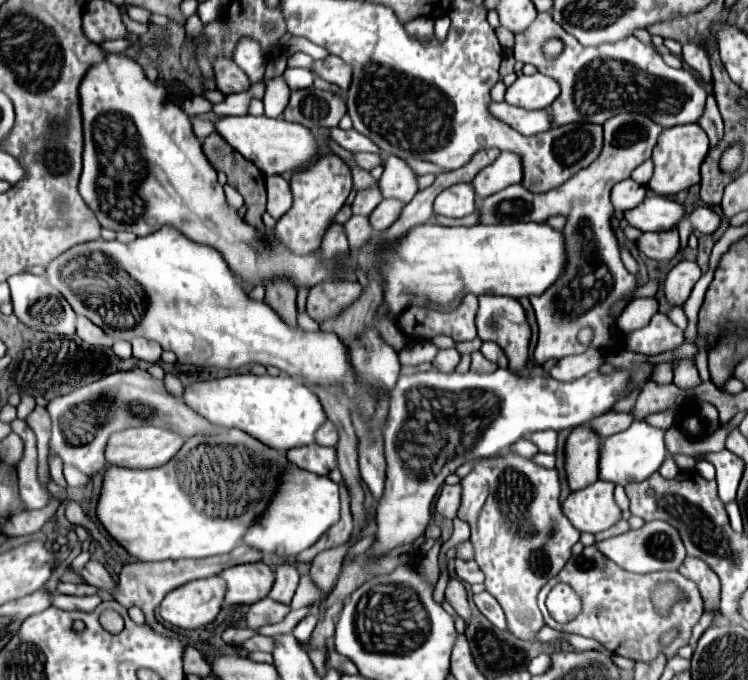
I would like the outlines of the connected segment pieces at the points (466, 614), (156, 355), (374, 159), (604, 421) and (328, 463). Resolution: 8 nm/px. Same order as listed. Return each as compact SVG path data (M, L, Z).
M450 579L448 587L446 587L446 601L454 607L454 611L464 619L470 621L470 607L468 607L468 595L466 589L462 585L462 581L458 579Z
M132 339L132 349L136 359L148 361L148 363L158 363L162 355L162 347L158 347L158 343L148 339Z
M354 153L354 163L360 167L360 169L366 169L366 171L370 171L370 169L374 169L376 165L380 165L380 157L378 155L374 155L374 153Z
M606 411L604 415L600 415L598 419L590 421L590 427L594 431L598 431L598 435L602 437L610 437L614 433L620 433L624 429L628 429L634 423L634 413L632 411Z
M304 445L288 451L290 463L296 467L316 473L316 475L328 475L332 469L336 469L336 449L334 447L322 447L322 445Z

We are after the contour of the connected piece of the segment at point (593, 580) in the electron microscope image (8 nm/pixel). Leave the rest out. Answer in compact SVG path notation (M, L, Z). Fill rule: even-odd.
M584 547L584 551L580 555L572 557L564 565L564 569L542 587L542 591L538 593L538 607L540 607L540 611L544 615L544 623L548 627L564 631L564 633L592 637L598 643L602 643L608 651L612 651L614 655L622 655L622 657L628 657L634 661L652 661L660 653L664 653L668 659L674 657L676 649L680 649L688 643L692 627L698 623L700 615L704 613L704 601L702 601L702 595L700 595L696 583L686 579L678 571L658 571L658 573L646 573L646 575L628 573L628 571L620 569L614 561L604 557L596 547ZM666 579L680 585L684 589L684 593L688 595L688 601L674 605L670 617L662 619L662 617L658 617L658 613L652 607L650 591L654 589L654 585L658 581L666 581ZM558 583L568 583L582 601L580 615L576 617L576 621L566 623L566 625L556 623L544 605L548 591ZM596 607L602 607L602 613L598 613ZM670 629L678 629L678 637L670 645L664 647L660 643L660 637L664 633L668 633Z

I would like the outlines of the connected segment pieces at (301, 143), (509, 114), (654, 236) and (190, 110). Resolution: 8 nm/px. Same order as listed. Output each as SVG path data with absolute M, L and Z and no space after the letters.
M222 117L216 121L216 131L248 161L252 161L264 175L282 175L288 171L298 171L310 165L318 153L318 143L310 129L302 127L300 123L288 123L284 119L270 119L270 117Z
M492 103L490 111L494 115L498 115L500 121L508 123L510 127L514 127L518 133L530 137L530 135L538 135L544 133L548 129L552 129L552 117L550 117L550 109L540 109L540 111L528 111L510 103Z
M662 231L662 233L642 233L638 239L638 249L656 261L670 261L680 249L678 231Z
M190 97L186 101L182 101L182 111L188 115L188 117L194 117L194 115L202 115L202 113L208 113L212 109L212 103L206 101L204 97Z

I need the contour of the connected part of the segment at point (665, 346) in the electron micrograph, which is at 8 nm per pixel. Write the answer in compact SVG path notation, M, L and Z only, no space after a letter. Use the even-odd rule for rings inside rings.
M656 313L646 327L636 329L624 337L624 347L634 353L658 355L662 351L678 347L682 341L682 329L678 329L666 315Z

